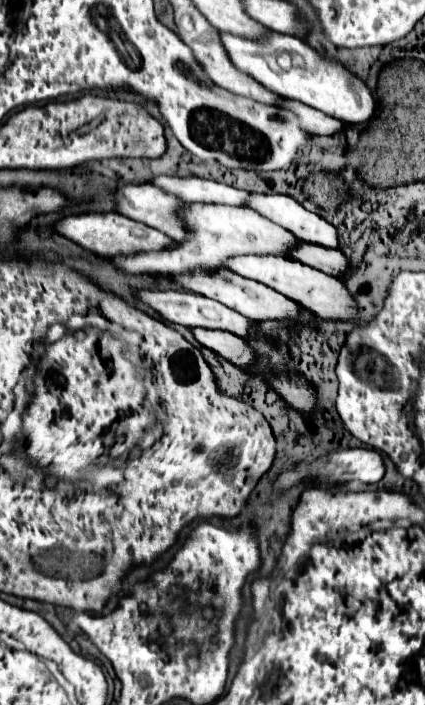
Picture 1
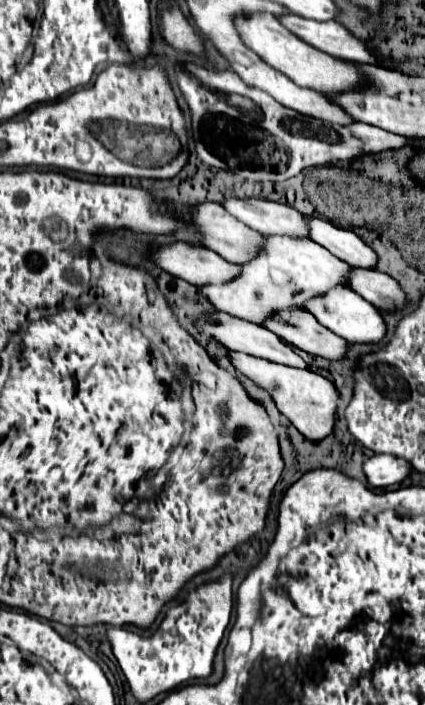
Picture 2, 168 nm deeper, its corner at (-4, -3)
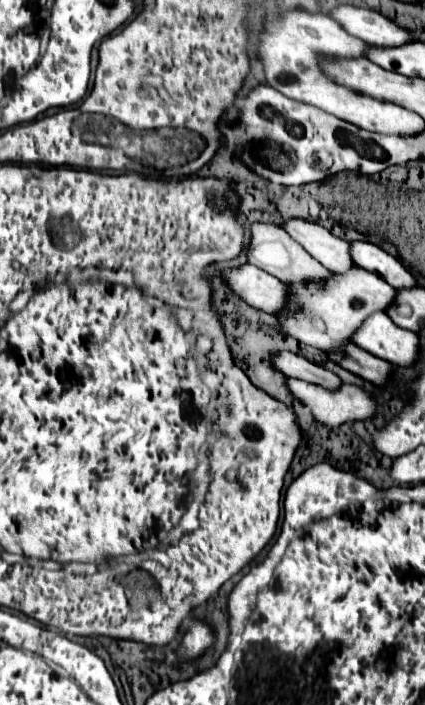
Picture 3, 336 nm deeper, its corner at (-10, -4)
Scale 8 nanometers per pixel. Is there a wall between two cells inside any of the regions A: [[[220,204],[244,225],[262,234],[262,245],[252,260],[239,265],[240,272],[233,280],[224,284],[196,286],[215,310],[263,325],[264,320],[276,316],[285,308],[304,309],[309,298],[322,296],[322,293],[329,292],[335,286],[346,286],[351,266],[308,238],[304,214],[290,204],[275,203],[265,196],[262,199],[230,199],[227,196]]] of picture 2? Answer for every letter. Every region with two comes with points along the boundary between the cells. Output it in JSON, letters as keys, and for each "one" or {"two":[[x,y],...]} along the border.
{"A":{"two":[[262,234],[285,235],[307,237]]}}

